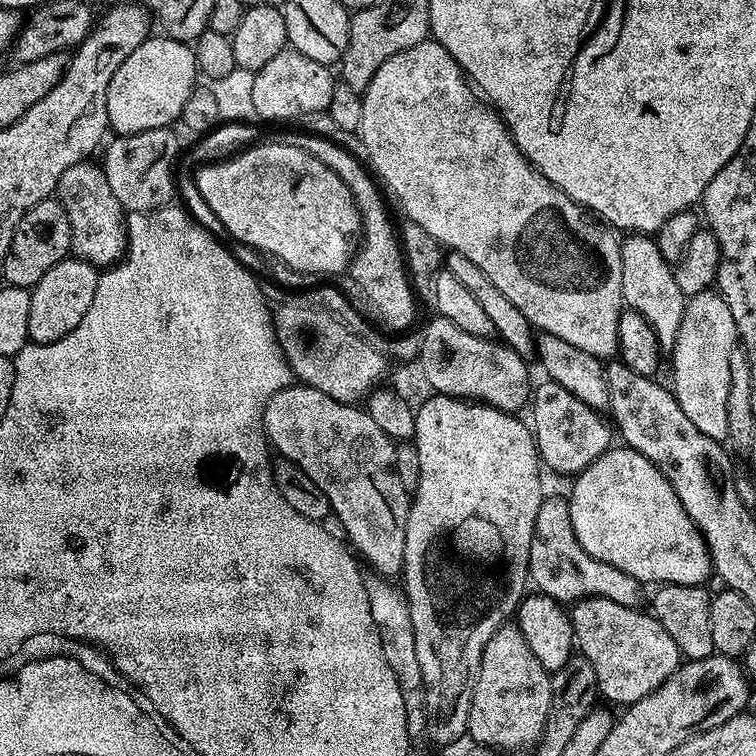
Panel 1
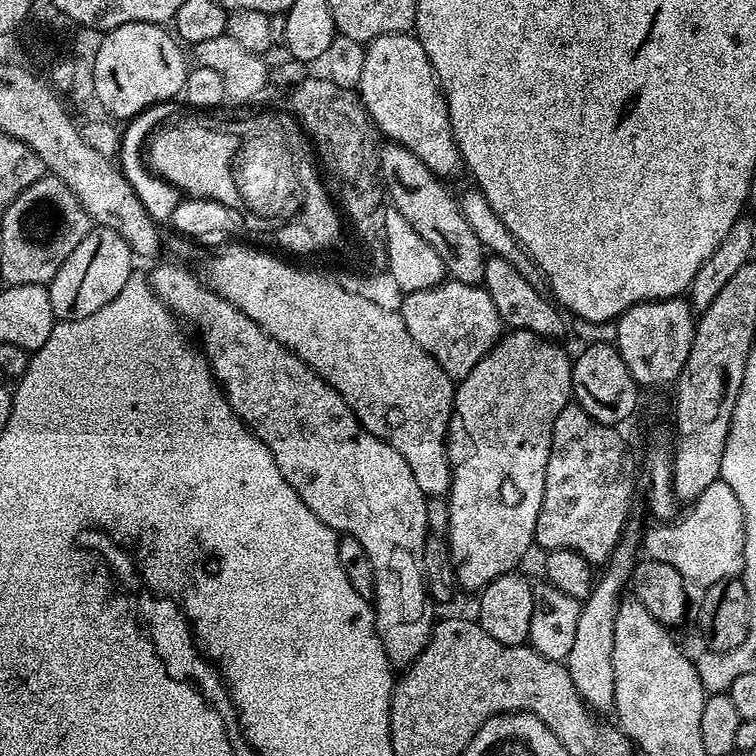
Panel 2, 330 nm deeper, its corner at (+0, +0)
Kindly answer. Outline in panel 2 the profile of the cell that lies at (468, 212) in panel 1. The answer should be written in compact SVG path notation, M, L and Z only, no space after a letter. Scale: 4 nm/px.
M399 32L368 41L364 49L358 96L381 137L389 136L387 139L391 143L401 144L406 150L422 158L422 162L426 162L426 166L435 176L449 178L448 176L454 175L456 171L461 171L462 161L450 126L448 102L440 90L430 58L426 58L426 50L422 50L415 35Z

